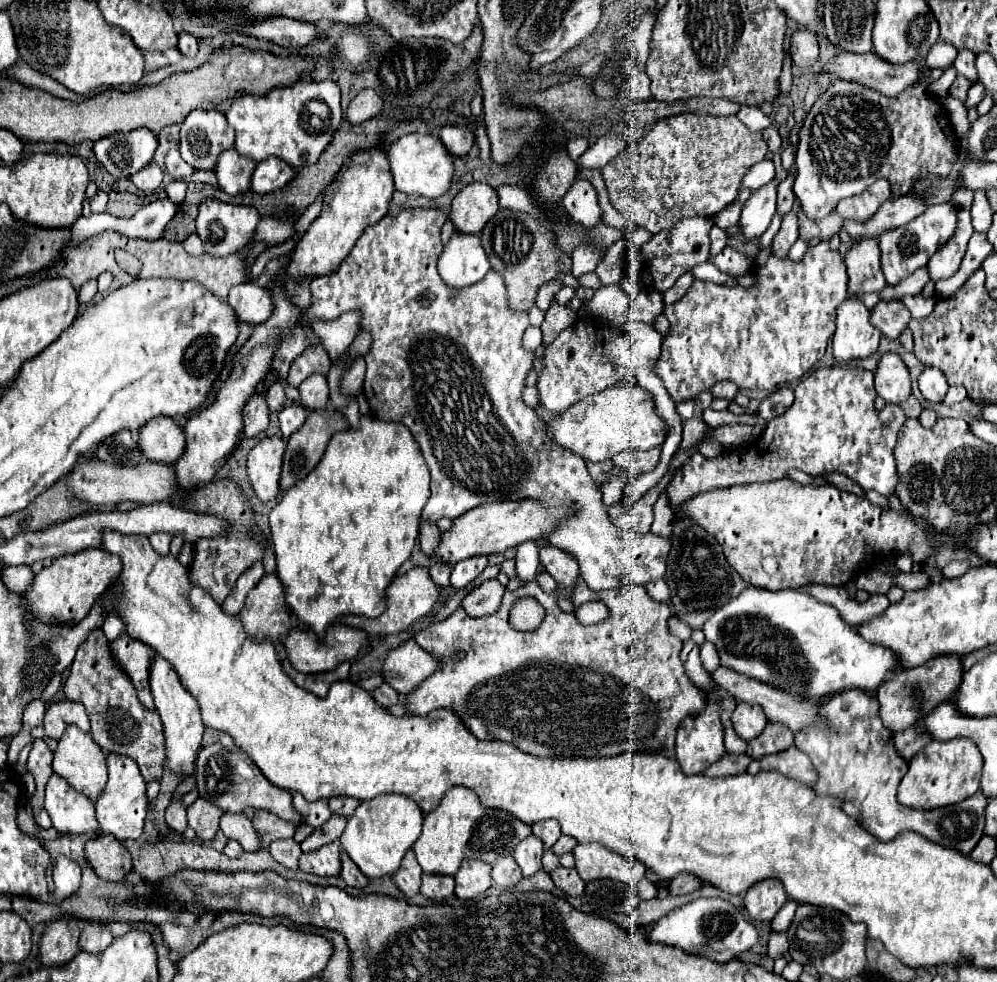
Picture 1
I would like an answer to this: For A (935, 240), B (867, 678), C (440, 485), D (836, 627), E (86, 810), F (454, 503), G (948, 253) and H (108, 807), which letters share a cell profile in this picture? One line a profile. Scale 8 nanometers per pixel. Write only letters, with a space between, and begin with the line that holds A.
A
B D
C F
E
G
H

